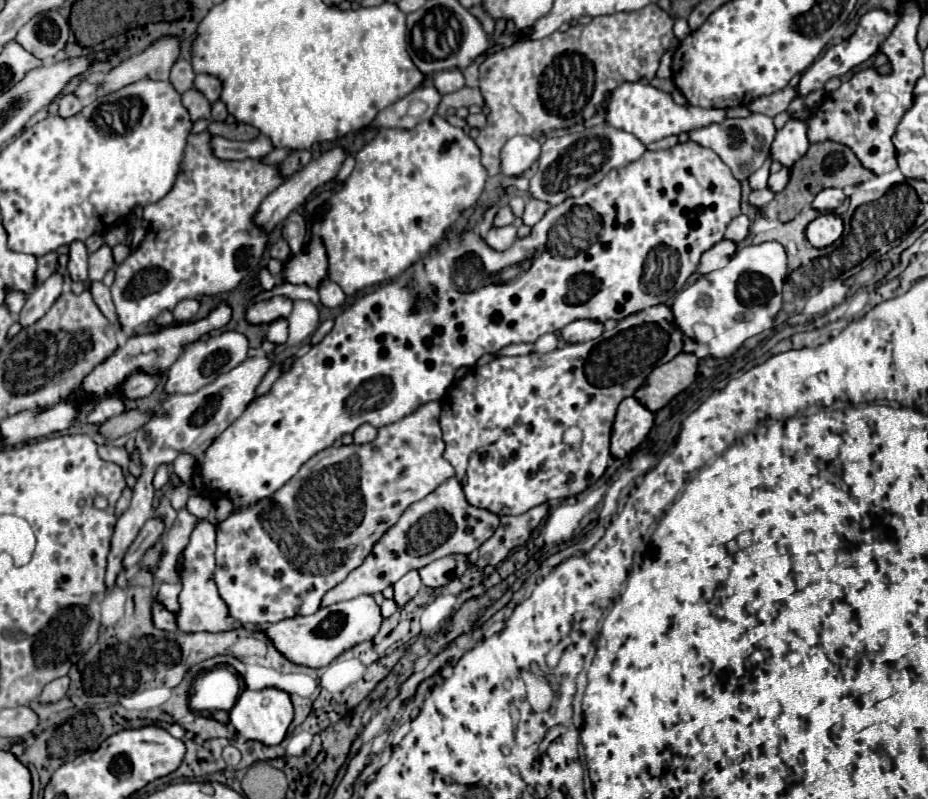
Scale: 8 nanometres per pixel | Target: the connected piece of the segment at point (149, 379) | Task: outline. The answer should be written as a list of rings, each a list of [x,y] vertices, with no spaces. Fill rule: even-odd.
[[[137,372],[135,376],[131,376],[131,380],[127,380],[127,384],[123,384],[123,394],[125,398],[149,396],[155,390],[157,382],[159,376],[147,376],[147,372]]]

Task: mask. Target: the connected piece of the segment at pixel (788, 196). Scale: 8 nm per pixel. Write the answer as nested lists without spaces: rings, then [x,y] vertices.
[[[831,140],[821,144],[811,144],[807,154],[793,164],[789,184],[785,186],[785,190],[775,194],[775,198],[767,206],[767,212],[769,216],[785,222],[785,220],[791,220],[795,214],[799,214],[803,208],[811,206],[815,194],[819,194],[823,188],[845,188],[845,186],[867,182],[871,178],[873,178],[873,172],[865,170],[859,164],[857,156],[851,152],[851,148],[847,148],[845,144],[831,142]]]

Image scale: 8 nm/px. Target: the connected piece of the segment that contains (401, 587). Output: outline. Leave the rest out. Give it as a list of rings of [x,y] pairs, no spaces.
[[[411,570],[407,572],[399,582],[393,584],[393,590],[395,590],[395,602],[397,606],[403,606],[407,604],[415,594],[417,590],[421,588],[421,578],[419,578],[419,572],[417,570]]]

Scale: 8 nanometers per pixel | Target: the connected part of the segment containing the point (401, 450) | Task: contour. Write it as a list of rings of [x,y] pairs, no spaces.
[[[427,402],[423,406],[419,406],[413,414],[405,416],[403,420],[399,422],[393,422],[393,424],[387,424],[383,428],[379,428],[379,434],[373,442],[369,444],[351,444],[351,446],[341,446],[341,448],[327,448],[319,454],[315,454],[311,460],[307,460],[301,470],[283,486],[279,488],[277,492],[273,492],[271,496],[263,498],[261,502],[257,502],[255,506],[251,508],[245,508],[241,512],[235,512],[231,514],[227,520],[223,520],[221,524],[217,524],[217,552],[215,552],[215,558],[217,558],[217,568],[215,568],[215,584],[219,588],[219,596],[223,598],[223,602],[227,604],[229,608],[229,618],[241,622],[241,624],[273,624],[273,622],[281,622],[285,618],[293,618],[293,616],[305,616],[305,614],[313,614],[319,610],[319,604],[321,604],[321,598],[327,590],[331,590],[335,584],[339,584],[353,568],[357,568],[359,564],[363,564],[363,560],[367,558],[367,554],[371,552],[373,544],[379,540],[379,536],[383,532],[387,532],[387,528],[391,528],[401,512],[411,504],[411,502],[417,502],[421,500],[423,496],[427,496],[429,492],[433,492],[441,482],[445,482],[447,478],[451,478],[455,472],[453,472],[453,466],[443,458],[443,452],[445,452],[445,442],[441,438],[441,428],[439,428],[439,412],[441,412],[441,406],[439,402]]]

